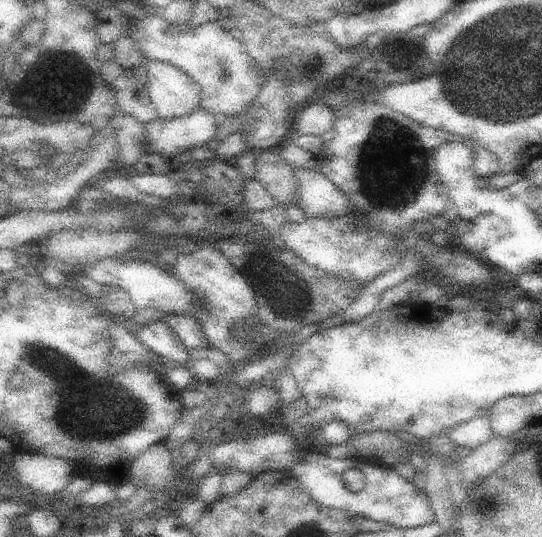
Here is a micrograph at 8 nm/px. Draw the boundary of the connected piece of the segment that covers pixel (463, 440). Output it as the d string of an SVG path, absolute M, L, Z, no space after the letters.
M474 418L474 420L466 422L466 424L460 424L460 428L452 429L449 434L460 454L478 448L478 446L488 442L492 435L490 418Z

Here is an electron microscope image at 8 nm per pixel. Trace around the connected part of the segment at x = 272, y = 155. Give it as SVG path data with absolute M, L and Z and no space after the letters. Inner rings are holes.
M279 149L256 152L256 157L254 178L285 207L296 203L297 180L294 166L280 157Z

